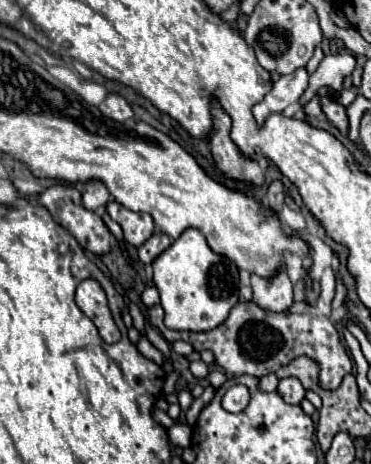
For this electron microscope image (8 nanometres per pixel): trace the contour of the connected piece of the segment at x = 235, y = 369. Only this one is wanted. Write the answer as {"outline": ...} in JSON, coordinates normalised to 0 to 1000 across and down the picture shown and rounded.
{"outline":[[[876,578],[865,599],[865,642],[854,655],[795,651],[774,672],[741,677],[698,664],[687,651],[639,651],[601,698],[558,716],[482,716],[439,698],[439,664],[402,664],[402,694],[429,707],[450,737],[499,733],[531,759],[563,750],[580,763],[580,780],[606,797],[612,815],[644,815],[650,806],[720,810],[747,802],[757,789],[779,784],[806,767],[827,767],[860,789],[860,832],[876,841],[908,841],[935,806],[946,806],[951,784],[914,733],[914,716],[892,694],[892,647],[903,638],[903,595],[892,578]]]}

